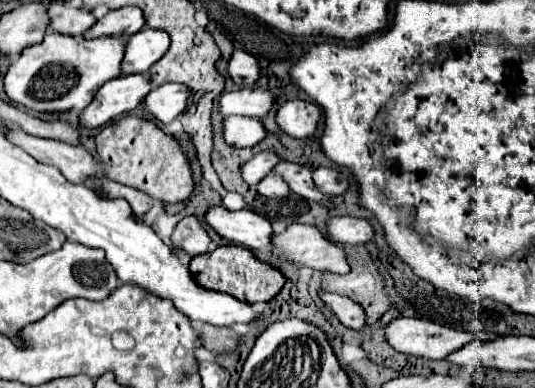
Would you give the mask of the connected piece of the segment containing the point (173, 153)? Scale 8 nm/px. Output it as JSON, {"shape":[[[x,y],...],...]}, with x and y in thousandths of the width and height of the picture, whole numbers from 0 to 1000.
{"shape":[[[236,296],[198,322],[179,348],[179,379],[183,379],[183,399],[198,425],[202,451],[213,466],[254,482],[310,523],[333,523],[355,508],[363,472],[359,472],[351,410],[336,389],[336,374],[318,348],[299,338],[288,317],[265,302]]]}

